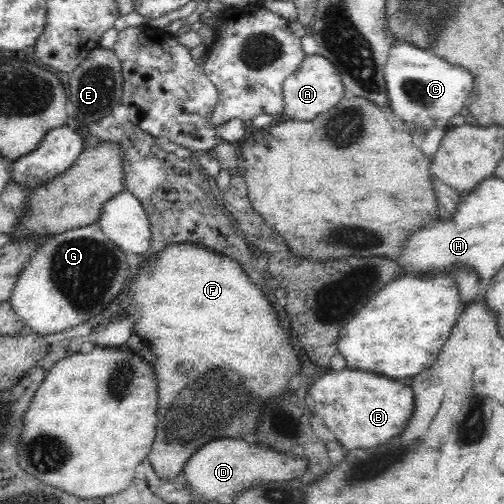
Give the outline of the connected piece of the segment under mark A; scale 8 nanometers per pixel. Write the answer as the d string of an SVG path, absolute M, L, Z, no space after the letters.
M306 55L294 75L284 82L282 96L284 97L283 116L286 120L310 122L336 106L345 96L345 89L340 74L326 57Z

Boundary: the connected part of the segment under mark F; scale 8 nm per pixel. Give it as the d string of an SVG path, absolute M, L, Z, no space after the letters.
M192 244L167 246L158 252L152 272L138 270L136 274L130 274L126 290L132 292L128 294L132 300L120 302L116 312L134 320L134 334L146 338L156 356L152 366L158 383L157 431L147 458L160 480L172 480L182 473L188 458L207 442L214 438L240 438L242 434L250 434L250 426L246 424L256 422L258 404L266 398L274 398L274 392L288 386L290 376L298 374L299 356L291 347L288 334L278 323L278 316L264 292L234 260L218 252L196 248Z

